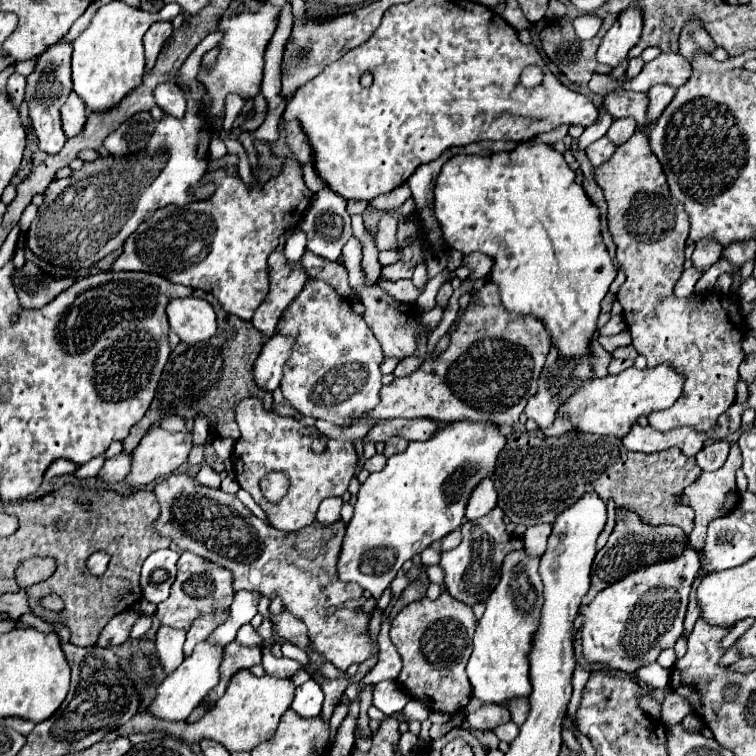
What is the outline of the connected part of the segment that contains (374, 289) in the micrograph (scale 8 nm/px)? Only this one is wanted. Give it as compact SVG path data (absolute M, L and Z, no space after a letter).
M350 238L342 250L342 258L344 258L344 266L348 270L350 276L350 286L354 290L354 294L360 298L360 302L364 304L364 320L368 324L368 328L372 330L372 334L378 338L378 342L382 344L384 356L394 356L398 360L412 356L416 350L416 320L412 320L412 310L410 310L410 318L408 318L408 306L404 306L404 302L398 302L394 296L390 296L384 288L380 288L378 284L368 284L366 282L366 274L362 270L362 244L356 238Z

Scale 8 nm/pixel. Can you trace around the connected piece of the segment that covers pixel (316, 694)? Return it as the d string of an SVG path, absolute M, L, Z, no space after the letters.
M308 680L302 686L296 688L294 700L292 700L292 710L300 716L320 716L324 702L324 692L318 682Z

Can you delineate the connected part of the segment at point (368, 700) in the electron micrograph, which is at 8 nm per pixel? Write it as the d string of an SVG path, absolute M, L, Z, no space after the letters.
M366 684L364 688L362 688L362 692L360 692L360 730L364 732L364 734L372 734L370 730L366 730L366 710L368 710L368 706L372 704L372 684Z

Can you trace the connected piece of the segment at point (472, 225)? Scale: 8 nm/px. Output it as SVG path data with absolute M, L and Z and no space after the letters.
M536 138L516 144L516 148L512 152L496 152L496 154L490 154L490 156L452 156L442 166L440 178L436 180L436 186L434 186L434 214L436 214L436 220L442 226L442 236L444 236L446 244L450 248L460 250L462 254L484 252L484 254L488 254L494 260L494 282L500 288L500 298L502 298L504 308L508 312L512 312L512 314L532 314L532 316L536 316L546 326L546 330L550 332L550 344L558 348L558 358L566 360L566 362L574 362L572 376L560 386L560 390L556 394L556 400L560 404L564 404L576 392L576 388L580 388L580 384L584 384L584 382L594 378L594 356L592 356L592 350L590 350L590 342L592 342L592 336L598 330L600 302L608 294L608 288L610 288L610 284L612 284L612 280L616 276L616 268L614 268L612 258L608 254L608 248L606 248L606 244L602 240L600 210L590 200L590 196L584 192L582 184L576 182L574 170L568 166L564 156L552 148L552 144L542 144Z

